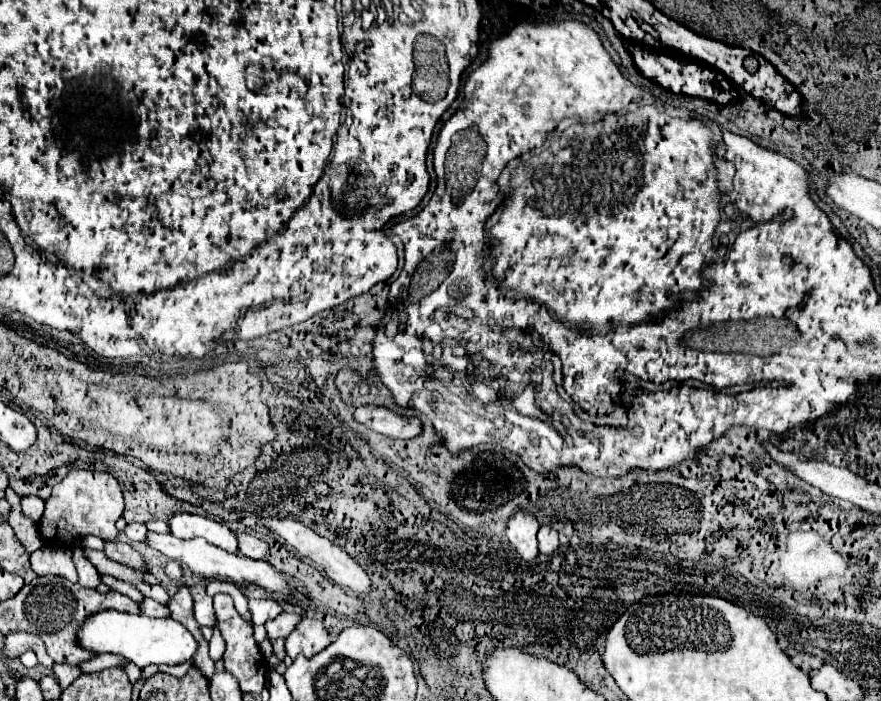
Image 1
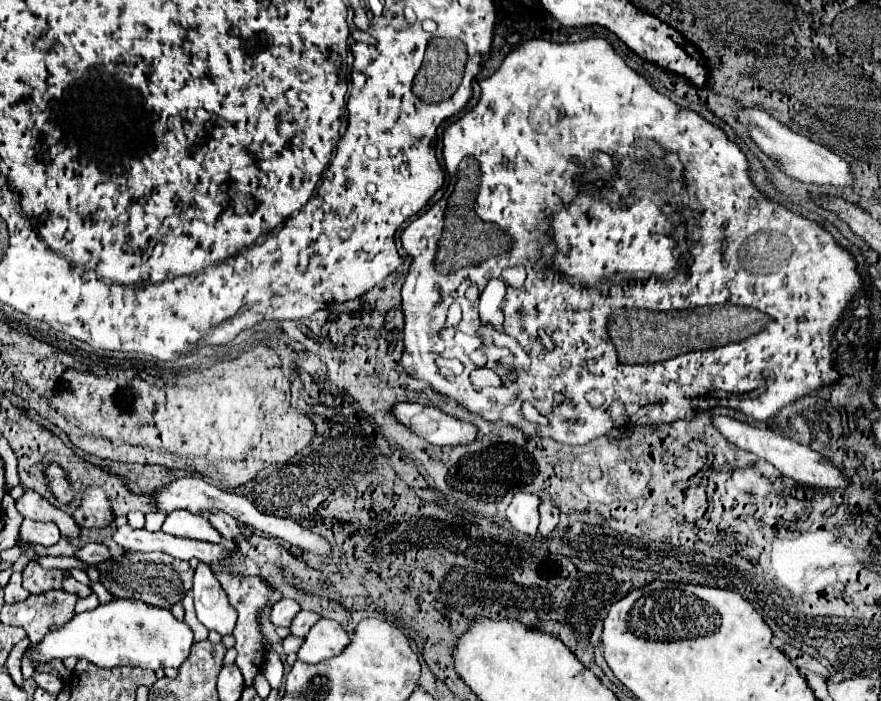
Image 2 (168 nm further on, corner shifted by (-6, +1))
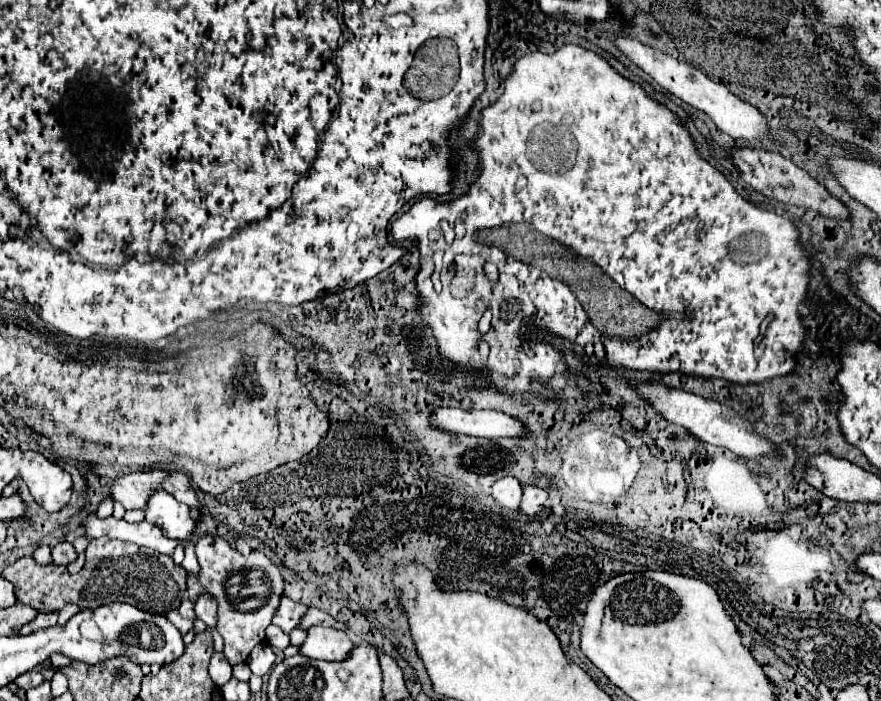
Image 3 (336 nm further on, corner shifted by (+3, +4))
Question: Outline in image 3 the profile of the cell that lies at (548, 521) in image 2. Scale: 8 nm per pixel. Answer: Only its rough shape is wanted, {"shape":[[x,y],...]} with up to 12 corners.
{"shape":[[522,486],[520,510],[528,518],[542,510],[548,492]]}

